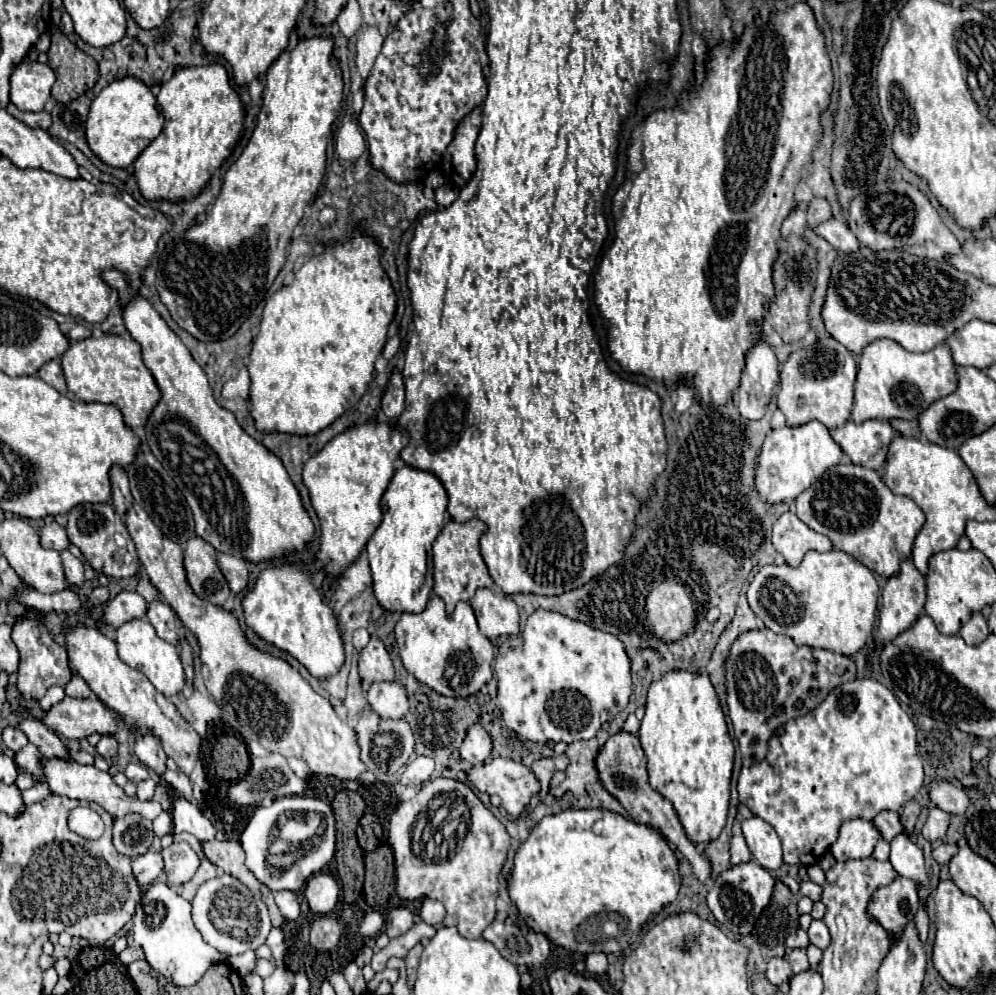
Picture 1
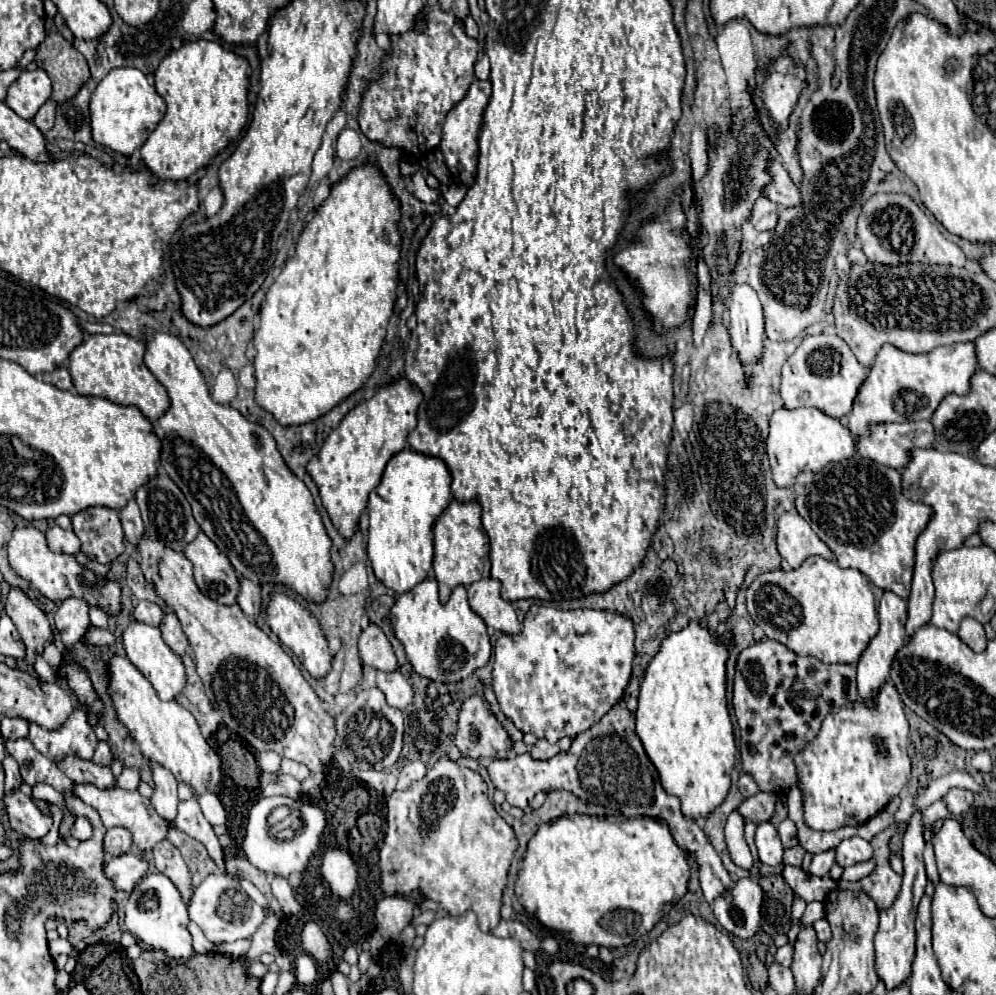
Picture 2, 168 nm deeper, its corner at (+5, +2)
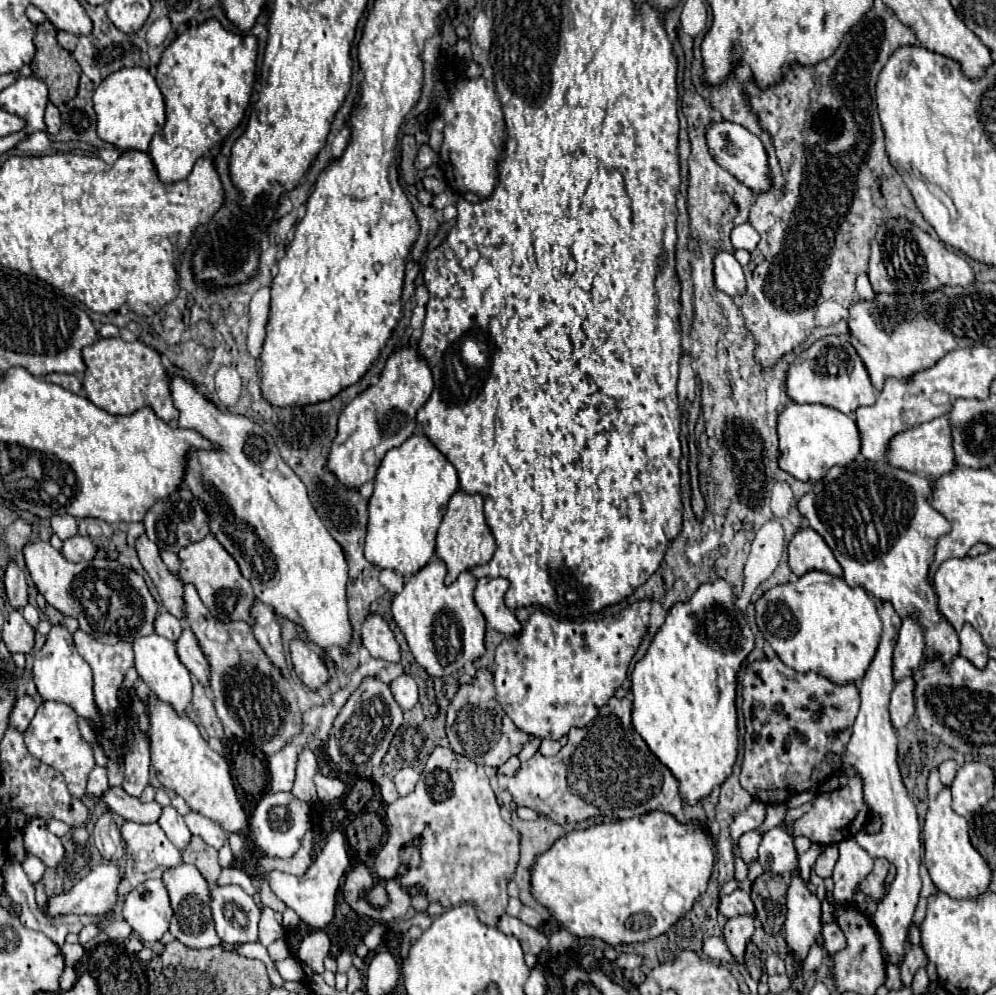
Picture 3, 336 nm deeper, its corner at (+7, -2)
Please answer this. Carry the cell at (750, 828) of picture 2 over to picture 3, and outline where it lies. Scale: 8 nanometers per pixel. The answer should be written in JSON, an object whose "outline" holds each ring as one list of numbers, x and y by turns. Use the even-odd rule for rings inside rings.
{"outline":[[813,844,805,854,801,854,801,856,799,856,799,860,797,860,797,868,789,874,789,878,791,878,793,874,799,874,805,882,809,882,809,878,811,878,811,864,817,860,819,852,821,852,821,850,819,850,819,846,815,846,815,844]]}

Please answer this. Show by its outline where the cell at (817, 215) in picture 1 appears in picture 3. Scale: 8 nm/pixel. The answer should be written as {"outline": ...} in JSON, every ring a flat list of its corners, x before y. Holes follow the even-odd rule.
{"outline":[[715,122,707,130,707,144,709,144,709,150,711,150,713,158,723,168,727,168,739,182,743,182,747,188,751,188,755,194,767,192,773,186,771,174,769,174,767,152,763,148,761,140,757,136,753,136,749,130,745,130,743,126,733,124,733,122]]}

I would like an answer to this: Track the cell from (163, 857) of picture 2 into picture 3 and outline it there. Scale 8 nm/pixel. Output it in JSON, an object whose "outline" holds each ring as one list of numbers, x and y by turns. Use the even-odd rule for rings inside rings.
{"outline":[[179,864,175,868,167,868,163,872,163,882,167,886,169,898,171,898,171,908,175,914,175,922,171,922,169,932,187,944,189,948,211,948,219,946,221,940,213,930,213,920,211,920,211,908,209,908,209,884,201,876,201,872,191,866,191,864]]}

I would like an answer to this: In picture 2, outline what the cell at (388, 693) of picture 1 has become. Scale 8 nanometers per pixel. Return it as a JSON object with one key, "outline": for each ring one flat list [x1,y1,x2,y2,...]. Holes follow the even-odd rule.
{"outline":[[399,670,395,672,377,672,377,688,385,694,387,702,399,710,407,708,413,702,413,686,409,684,407,676]]}

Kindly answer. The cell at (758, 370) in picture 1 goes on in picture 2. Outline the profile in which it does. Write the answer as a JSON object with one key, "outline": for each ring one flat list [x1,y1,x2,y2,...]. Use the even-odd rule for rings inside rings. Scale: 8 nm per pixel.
{"outline":[[735,284,729,300,729,334,743,364,753,364,761,356,765,340,763,322,763,308,757,292,749,284]]}

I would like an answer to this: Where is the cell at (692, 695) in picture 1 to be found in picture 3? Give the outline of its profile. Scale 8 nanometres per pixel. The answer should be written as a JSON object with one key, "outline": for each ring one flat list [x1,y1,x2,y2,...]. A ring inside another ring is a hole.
{"outline":[[717,580,713,584,701,584,699,590,691,596,689,602,685,604,675,604,669,612,667,612,667,618,665,618,665,624,659,628,657,636,653,638,647,654,635,664,635,670,631,674,631,682,633,682,633,728,635,732,647,742,649,750,661,760,661,764,665,764,675,780,679,782,679,792,681,792,681,798,685,804,689,806,695,806,699,802,703,802,715,786,721,786,733,772,733,764,735,764,735,758,737,758,737,710,735,710,735,686,737,686,737,672,739,672,739,666,741,662,745,660,745,656,753,650,755,646,755,640,753,640,753,634,749,630,749,624,745,620,745,616,741,616,735,606,733,606,733,594,731,594,731,588,725,580]]}

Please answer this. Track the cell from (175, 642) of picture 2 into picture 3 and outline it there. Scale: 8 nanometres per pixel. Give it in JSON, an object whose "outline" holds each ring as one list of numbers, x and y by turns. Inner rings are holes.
{"outline":[[183,622,183,632,179,636,179,640,175,642,175,652,179,656,179,660,185,664,185,668,201,682,205,684,209,680,209,664,195,640,195,634,191,632,191,628]]}

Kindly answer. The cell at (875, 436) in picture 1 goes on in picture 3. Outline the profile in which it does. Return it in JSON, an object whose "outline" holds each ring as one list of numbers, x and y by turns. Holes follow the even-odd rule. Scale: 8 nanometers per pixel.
{"outline":[[939,416,935,420,929,420,917,428,899,432,891,438,885,458,891,466,913,472,913,474,921,474,921,476,941,476,945,472,951,472,955,468,955,460,953,460,953,448,951,448,951,430,949,430,949,422,947,416]]}

